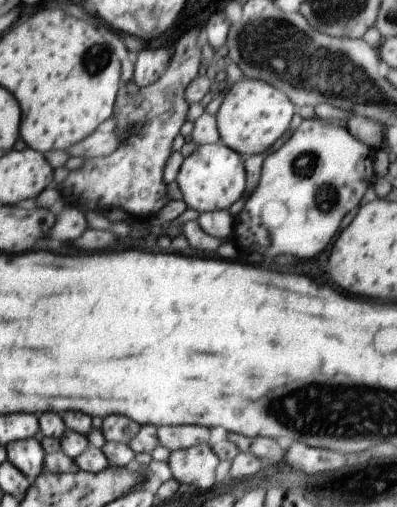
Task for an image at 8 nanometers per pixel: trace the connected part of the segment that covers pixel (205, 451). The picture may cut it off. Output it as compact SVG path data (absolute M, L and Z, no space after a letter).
M206 443L171 451L166 463L171 477L179 484L212 491L219 459Z

